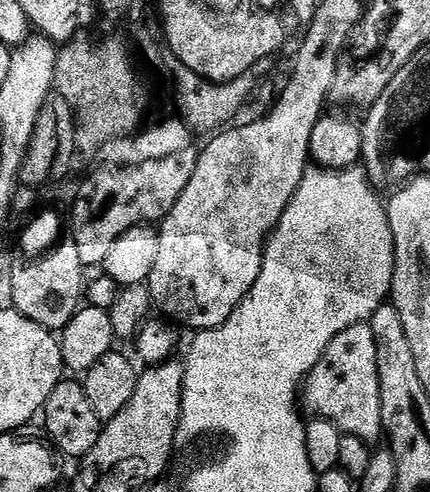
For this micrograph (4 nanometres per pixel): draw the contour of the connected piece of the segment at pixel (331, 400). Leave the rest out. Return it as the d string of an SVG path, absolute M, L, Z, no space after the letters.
M368 322L354 324L330 340L326 352L322 352L318 364L314 364L302 383L302 406L305 411L309 410L309 415L333 422L343 435L358 436L369 444L376 444L382 438L378 351Z

